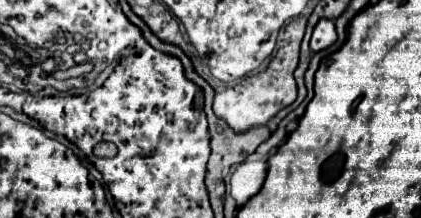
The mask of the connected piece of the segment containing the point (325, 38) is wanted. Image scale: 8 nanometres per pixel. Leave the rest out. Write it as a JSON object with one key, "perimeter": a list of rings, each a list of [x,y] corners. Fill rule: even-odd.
{"perimeter":[[[321,19],[321,23],[317,23],[317,27],[315,27],[315,31],[313,31],[311,49],[313,49],[313,51],[321,51],[321,49],[333,45],[335,39],[337,39],[335,25],[329,23],[329,19]]]}

